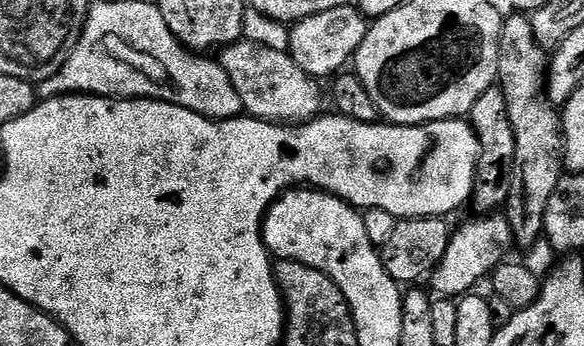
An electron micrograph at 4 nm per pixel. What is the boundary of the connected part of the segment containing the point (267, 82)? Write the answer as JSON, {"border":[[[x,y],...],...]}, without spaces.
{"border":[[[244,38],[229,44],[218,53],[217,59],[229,74],[229,80],[241,94],[243,112],[257,120],[272,122],[302,122],[314,120],[324,111],[325,92],[319,89],[320,81],[305,74],[297,62],[293,62],[290,51],[270,48],[255,40]]]}

